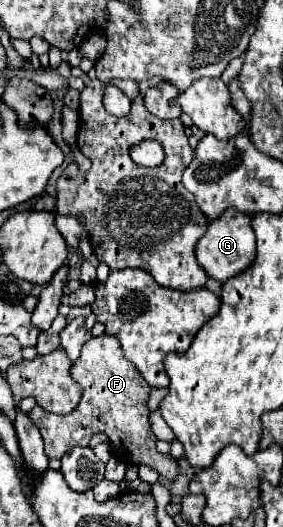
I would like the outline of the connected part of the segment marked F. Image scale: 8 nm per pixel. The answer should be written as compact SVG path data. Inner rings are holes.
M103 334L99 338L89 338L81 350L81 356L71 366L71 376L77 384L83 388L81 402L77 410L73 410L67 416L57 416L41 410L41 406L35 406L29 412L29 418L39 428L43 442L45 442L45 454L49 458L63 458L69 448L73 446L89 446L89 440L97 432L105 432L111 440L113 452L117 454L121 448L121 460L127 464L149 464L153 466L163 478L175 478L179 474L177 460L169 454L161 454L155 448L157 436L153 434L149 426L149 384L141 378L139 370L123 356L121 344L115 336Z

